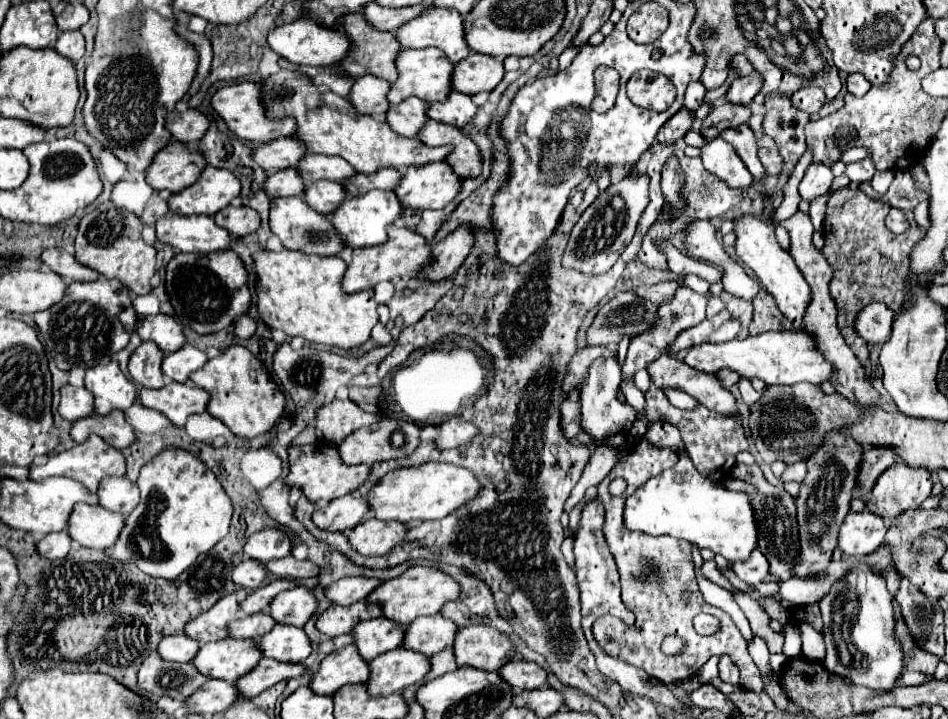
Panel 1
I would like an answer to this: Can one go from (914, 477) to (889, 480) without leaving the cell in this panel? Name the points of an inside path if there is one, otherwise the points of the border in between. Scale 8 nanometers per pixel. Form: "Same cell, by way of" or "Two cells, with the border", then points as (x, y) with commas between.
Same cell, by way of (901, 477)

